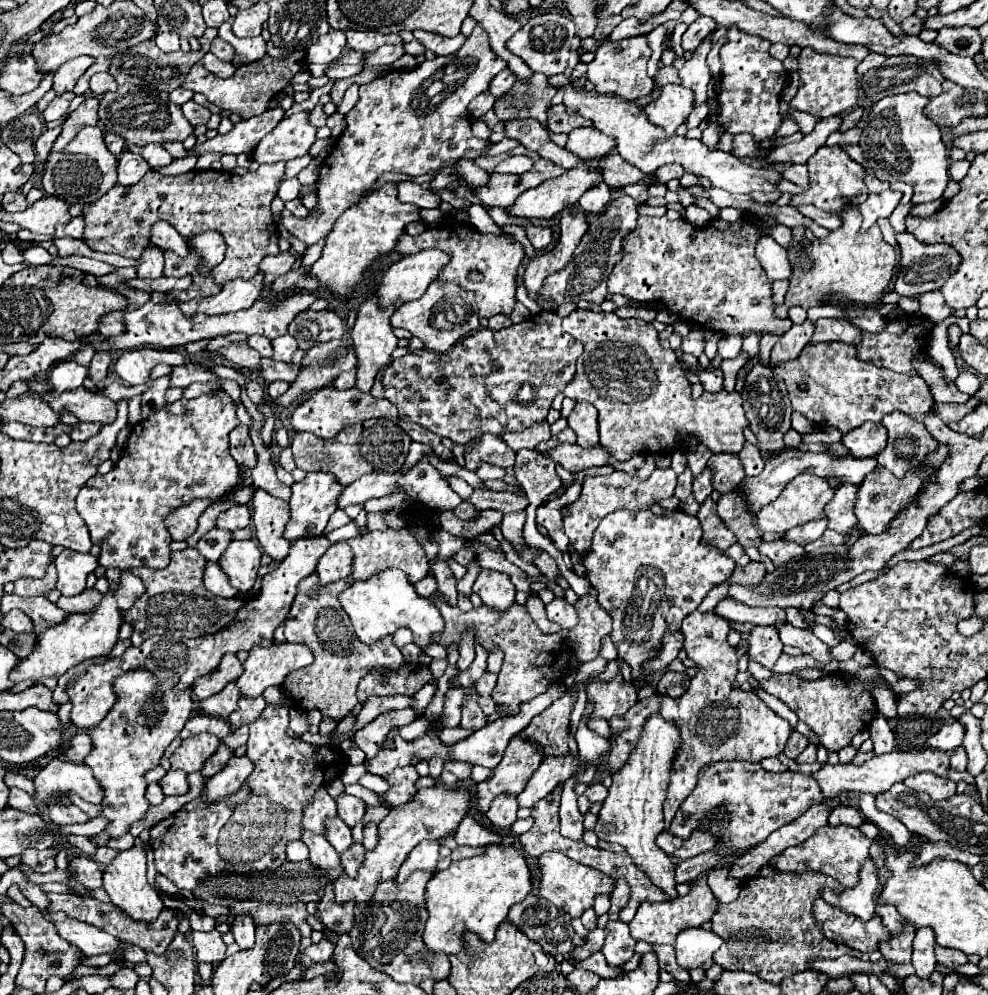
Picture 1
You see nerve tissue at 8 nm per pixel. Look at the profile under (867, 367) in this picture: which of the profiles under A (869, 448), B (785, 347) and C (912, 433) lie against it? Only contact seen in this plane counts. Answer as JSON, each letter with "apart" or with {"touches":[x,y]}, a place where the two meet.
{"A":{"touches":[861,425]},"B":{"touches":[790,360]},"C":{"touches":[897,410]}}

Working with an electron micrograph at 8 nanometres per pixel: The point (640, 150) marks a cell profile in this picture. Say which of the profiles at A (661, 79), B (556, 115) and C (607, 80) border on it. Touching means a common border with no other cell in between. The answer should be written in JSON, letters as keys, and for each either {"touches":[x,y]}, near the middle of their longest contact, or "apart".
{"A":"apart","B":{"touches":[579,113]},"C":{"touches":[625,98]}}

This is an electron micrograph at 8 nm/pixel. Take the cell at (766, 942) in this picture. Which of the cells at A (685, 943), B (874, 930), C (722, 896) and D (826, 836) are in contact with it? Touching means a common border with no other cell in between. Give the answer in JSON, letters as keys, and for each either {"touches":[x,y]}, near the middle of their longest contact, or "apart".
{"A":{"touches":[720,945]},"B":{"touches":[824,935]},"C":{"touches":[734,899]},"D":{"touches":[815,871]}}

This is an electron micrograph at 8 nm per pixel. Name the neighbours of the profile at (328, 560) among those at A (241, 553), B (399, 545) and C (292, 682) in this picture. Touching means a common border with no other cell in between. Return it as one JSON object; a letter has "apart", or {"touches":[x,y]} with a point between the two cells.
{"A":"apart","B":{"touches":[351,557]},"C":{"touches":[329,582]}}

